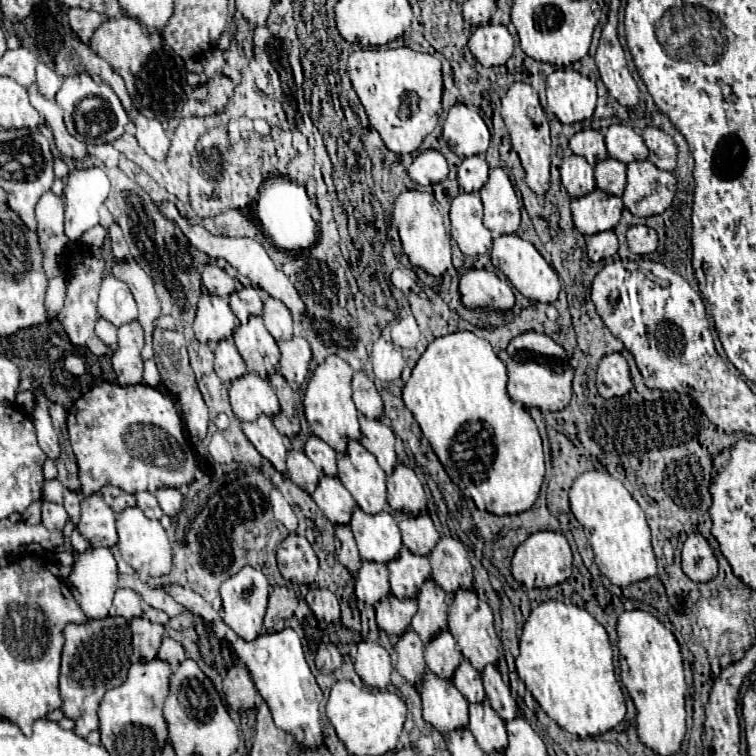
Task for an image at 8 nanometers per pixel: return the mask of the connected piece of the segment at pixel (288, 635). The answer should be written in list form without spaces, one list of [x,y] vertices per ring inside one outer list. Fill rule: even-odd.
[[[173,584],[173,586],[167,586],[165,592],[169,596],[173,596],[179,604],[183,604],[187,610],[191,608],[191,612],[195,616],[201,616],[205,622],[209,622],[219,640],[225,640],[231,644],[231,648],[235,650],[239,660],[251,672],[251,678],[253,678],[259,694],[269,704],[269,710],[273,714],[277,728],[293,734],[303,748],[317,750],[321,744],[325,744],[323,722],[319,718],[319,702],[323,700],[323,692],[317,686],[315,676],[311,674],[311,670],[305,662],[301,640],[293,628],[283,628],[281,632],[261,632],[255,640],[245,642],[219,618],[219,614],[211,608],[211,604],[207,604],[191,588],[183,588],[183,586]]]

